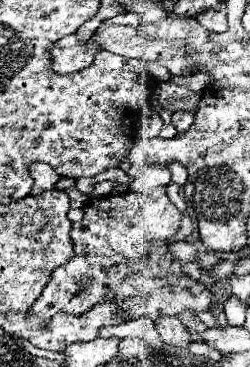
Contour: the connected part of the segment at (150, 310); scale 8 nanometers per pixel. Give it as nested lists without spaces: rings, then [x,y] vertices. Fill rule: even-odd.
[[[147,166],[131,182],[131,190],[143,192],[153,189],[147,194],[128,191],[121,211],[117,210],[117,204],[113,210],[113,194],[87,202],[83,206],[85,216],[73,224],[71,232],[75,258],[53,270],[49,284],[29,312],[49,320],[55,312],[85,314],[103,300],[113,302],[125,320],[145,316],[157,322],[159,318],[179,318],[185,310],[199,320],[201,312],[211,312],[213,316],[223,312],[223,308],[215,308],[213,292],[205,284],[185,276],[181,272],[181,262],[175,254],[171,254],[171,242],[179,230],[179,210],[169,200],[166,187],[163,187],[169,182],[169,168]],[[87,278],[89,284],[85,284]]]

